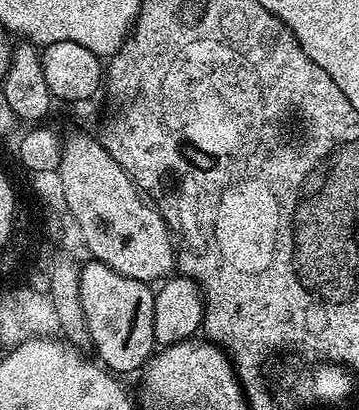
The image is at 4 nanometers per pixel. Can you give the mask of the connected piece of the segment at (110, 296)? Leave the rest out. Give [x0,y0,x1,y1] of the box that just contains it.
[79,259,156,375]

